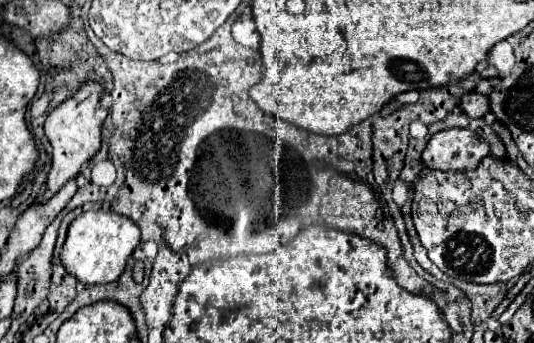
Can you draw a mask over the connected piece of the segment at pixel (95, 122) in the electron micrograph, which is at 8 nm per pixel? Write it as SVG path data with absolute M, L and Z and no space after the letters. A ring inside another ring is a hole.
M84 83L72 99L64 101L60 107L56 107L48 115L44 123L44 131L52 145L52 167L44 183L42 203L48 201L48 197L56 195L60 187L64 187L70 179L76 179L82 165L98 155L100 141L102 141L102 123L106 119L106 111L98 101L100 93L102 93L102 87L98 83Z

